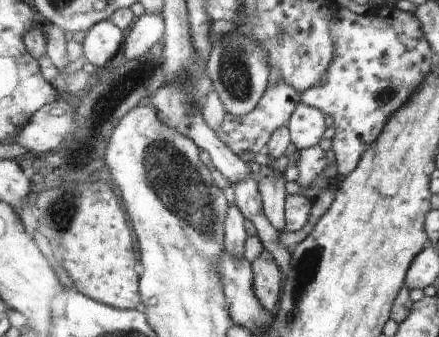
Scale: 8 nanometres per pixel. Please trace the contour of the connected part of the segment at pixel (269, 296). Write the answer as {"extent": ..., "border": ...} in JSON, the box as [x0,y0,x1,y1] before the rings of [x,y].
{"extent":[251,249,283,314],"border":[[[264,249],[251,263],[251,269],[255,297],[265,310],[274,314],[278,310],[283,284],[275,258]]]}

